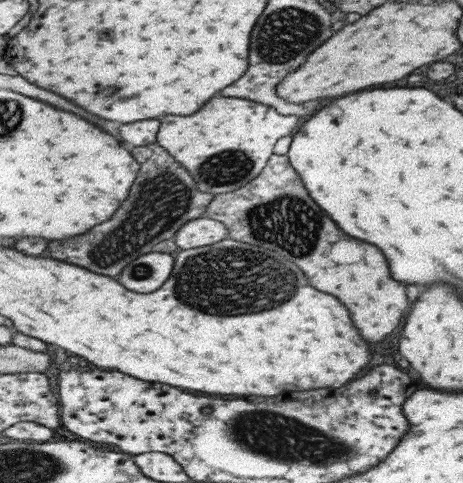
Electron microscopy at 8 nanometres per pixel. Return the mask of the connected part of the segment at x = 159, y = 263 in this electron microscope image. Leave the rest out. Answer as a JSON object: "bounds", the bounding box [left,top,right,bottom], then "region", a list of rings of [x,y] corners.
{"bounds":[119,252,175,292],"region":[[[151,252],[130,262],[121,274],[119,282],[133,292],[155,292],[171,278],[175,261],[171,254]]]}

